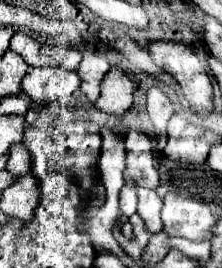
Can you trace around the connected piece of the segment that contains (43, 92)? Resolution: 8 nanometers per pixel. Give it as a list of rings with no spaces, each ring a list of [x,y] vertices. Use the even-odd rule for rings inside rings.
[[[34,67],[22,81],[22,91],[34,103],[66,103],[68,93],[74,93],[80,85],[76,71],[64,71],[60,67]]]

